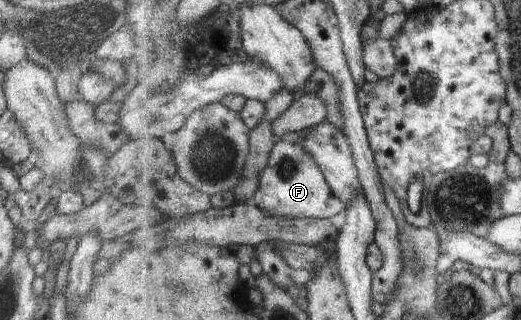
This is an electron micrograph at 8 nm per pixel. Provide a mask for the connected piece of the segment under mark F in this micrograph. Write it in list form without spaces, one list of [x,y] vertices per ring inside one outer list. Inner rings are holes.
[[[278,140],[275,143],[254,203],[272,217],[330,219],[341,214],[344,208],[348,210],[348,205],[331,188],[322,166],[304,141]]]

